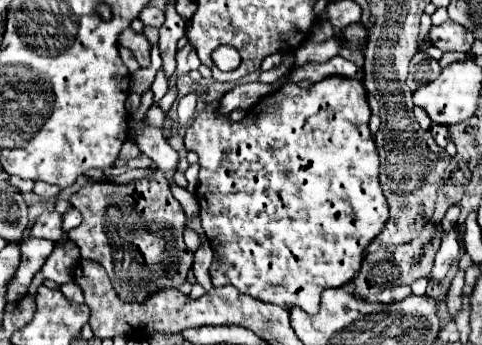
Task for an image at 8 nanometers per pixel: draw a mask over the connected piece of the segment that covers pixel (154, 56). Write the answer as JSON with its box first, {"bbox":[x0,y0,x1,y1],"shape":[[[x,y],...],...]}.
{"bbox":[131,47,161,95],"shape":[[[159,47],[151,49],[151,65],[147,69],[139,69],[135,71],[133,79],[131,79],[131,91],[143,95],[145,91],[151,89],[151,83],[155,81],[155,75],[161,67],[161,55],[159,55]]]}

